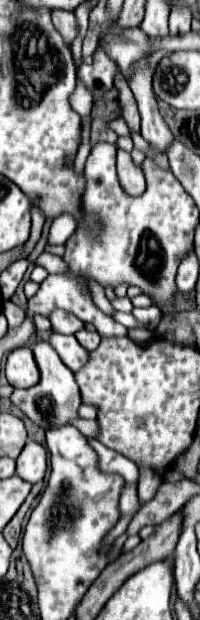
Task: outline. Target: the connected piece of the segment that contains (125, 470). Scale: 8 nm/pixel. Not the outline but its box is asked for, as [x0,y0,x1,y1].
[87,438,139,482]

